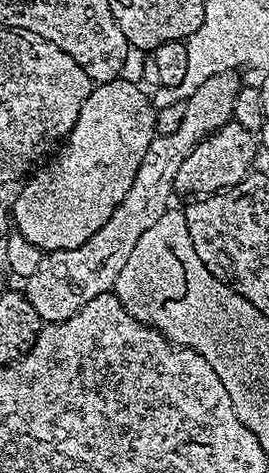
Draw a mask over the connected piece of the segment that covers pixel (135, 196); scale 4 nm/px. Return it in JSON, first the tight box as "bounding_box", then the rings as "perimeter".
{"bounding_box":[24,71,244,324],"perimeter":[[[225,71],[216,77],[208,77],[208,81],[204,81],[204,85],[200,85],[200,89],[196,89],[196,93],[192,93],[192,97],[185,100],[184,117],[179,127],[173,133],[155,134],[148,145],[148,153],[144,153],[144,161],[140,161],[140,169],[136,169],[136,181],[132,181],[132,189],[124,193],[124,201],[116,205],[112,217],[104,221],[101,229],[92,233],[92,237],[88,237],[88,241],[84,241],[84,245],[76,249],[43,254],[40,265],[36,265],[36,273],[25,276],[24,294],[28,297],[28,301],[32,301],[32,309],[40,313],[43,324],[64,321],[80,313],[80,309],[84,309],[84,305],[88,305],[92,297],[100,297],[113,292],[116,277],[120,277],[120,269],[124,269],[128,257],[132,257],[132,249],[136,249],[136,241],[140,241],[140,237],[144,237],[144,233],[148,233],[148,229],[152,229],[152,225],[156,225],[156,221],[160,221],[160,217],[164,217],[164,213],[171,206],[170,195],[175,194],[176,172],[180,170],[184,157],[188,157],[188,153],[192,153],[192,149],[196,149],[196,145],[200,145],[202,139],[233,120],[236,95],[244,86],[243,80],[238,80],[238,77],[232,71]]]}

